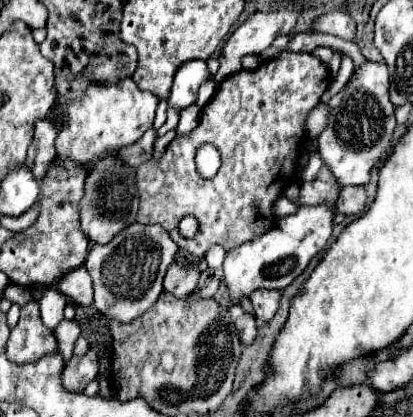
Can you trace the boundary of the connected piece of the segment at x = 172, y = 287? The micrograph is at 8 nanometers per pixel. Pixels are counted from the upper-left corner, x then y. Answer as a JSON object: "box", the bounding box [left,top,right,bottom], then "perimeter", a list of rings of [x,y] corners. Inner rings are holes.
{"box":[163,262,201,298],"perimeter":[[[173,262],[163,282],[165,292],[171,292],[171,294],[177,294],[177,298],[183,298],[197,288],[199,276],[201,276],[201,270],[197,262],[191,262],[191,264]]]}

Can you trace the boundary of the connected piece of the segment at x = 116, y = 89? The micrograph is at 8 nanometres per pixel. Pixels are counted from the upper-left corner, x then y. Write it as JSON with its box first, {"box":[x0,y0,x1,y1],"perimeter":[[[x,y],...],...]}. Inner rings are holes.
{"box":[47,78,159,164],"perimeter":[[[121,78],[117,84],[91,82],[81,98],[69,104],[53,104],[49,110],[47,118],[57,128],[57,154],[81,164],[91,164],[109,152],[131,146],[153,128],[157,104],[159,100],[151,92],[139,90],[133,78]]]}

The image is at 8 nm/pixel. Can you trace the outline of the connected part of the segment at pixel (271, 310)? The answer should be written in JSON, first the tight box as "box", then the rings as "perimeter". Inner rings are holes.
{"box":[249,290,281,322],"perimeter":[[[253,290],[249,298],[253,302],[253,310],[255,310],[257,320],[267,322],[275,316],[275,312],[279,308],[281,292],[279,290]]]}

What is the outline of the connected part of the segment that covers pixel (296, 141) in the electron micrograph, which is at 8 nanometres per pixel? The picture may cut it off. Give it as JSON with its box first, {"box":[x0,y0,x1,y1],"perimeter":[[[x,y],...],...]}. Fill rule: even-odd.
{"box":[137,52,329,258],"perimeter":[[[283,52],[279,58],[263,62],[253,72],[241,70],[239,74],[229,76],[225,82],[221,82],[215,98],[203,106],[199,126],[185,136],[177,134],[159,162],[151,158],[137,168],[137,188],[141,196],[137,222],[161,224],[179,248],[189,250],[197,258],[201,258],[215,244],[223,246],[225,250],[233,250],[241,246],[241,242],[249,242],[249,238],[257,238],[257,234],[273,228],[273,202],[283,192],[283,180],[289,182],[291,174],[295,178],[297,172],[297,150],[305,136],[305,118],[311,108],[319,104],[319,98],[329,82],[329,68],[317,56],[307,52]],[[203,144],[213,144],[223,160],[213,178],[203,178],[197,172],[195,154]],[[185,214],[195,216],[199,222],[199,230],[193,238],[185,238],[179,232],[179,222]]]}

